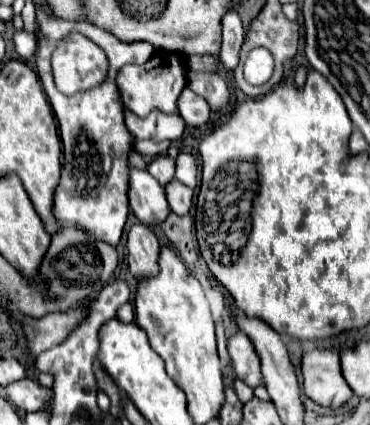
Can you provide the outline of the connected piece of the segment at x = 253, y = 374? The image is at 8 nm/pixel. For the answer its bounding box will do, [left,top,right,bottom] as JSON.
[227,332,263,388]

